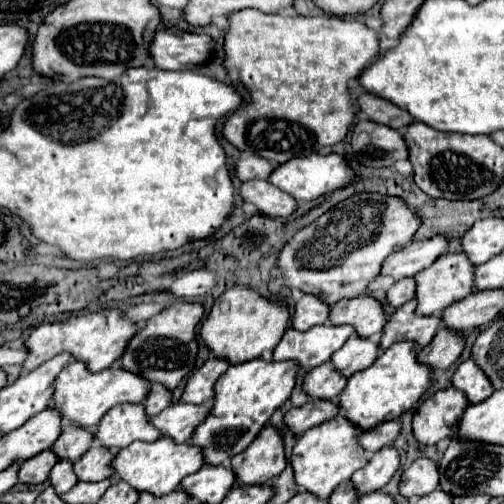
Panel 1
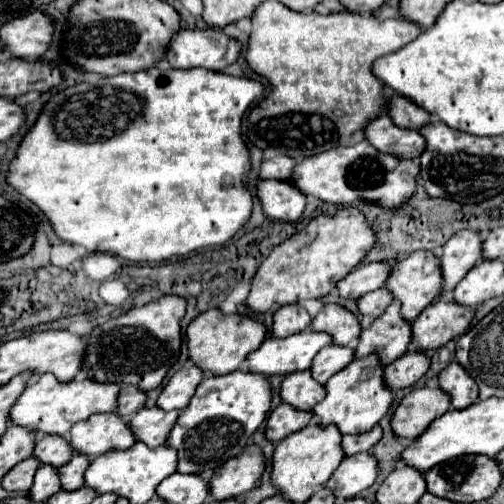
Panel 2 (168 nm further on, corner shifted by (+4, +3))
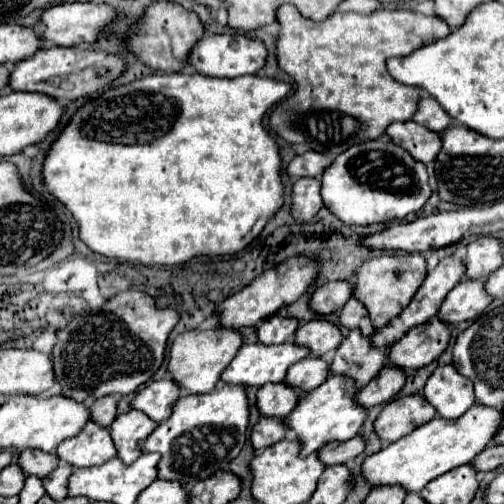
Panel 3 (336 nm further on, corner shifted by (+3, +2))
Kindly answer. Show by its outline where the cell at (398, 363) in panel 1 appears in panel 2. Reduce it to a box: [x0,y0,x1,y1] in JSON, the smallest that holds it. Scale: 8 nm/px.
[312,353,394,433]

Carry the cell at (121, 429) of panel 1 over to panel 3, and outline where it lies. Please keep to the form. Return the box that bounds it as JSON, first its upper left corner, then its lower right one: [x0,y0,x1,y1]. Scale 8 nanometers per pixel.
[57,422,117,468]

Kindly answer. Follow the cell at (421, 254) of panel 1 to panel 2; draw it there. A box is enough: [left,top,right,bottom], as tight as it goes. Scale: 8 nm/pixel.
[338,259,396,297]

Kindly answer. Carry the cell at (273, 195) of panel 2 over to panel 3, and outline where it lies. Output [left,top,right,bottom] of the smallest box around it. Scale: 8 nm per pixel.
[293,178,323,222]

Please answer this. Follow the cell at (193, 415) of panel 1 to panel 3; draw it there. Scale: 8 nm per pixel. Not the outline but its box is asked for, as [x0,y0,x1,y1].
[111,410,155,464]

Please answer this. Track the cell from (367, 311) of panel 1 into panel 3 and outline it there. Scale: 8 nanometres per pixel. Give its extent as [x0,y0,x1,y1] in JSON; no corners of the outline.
[293,320,343,356]

